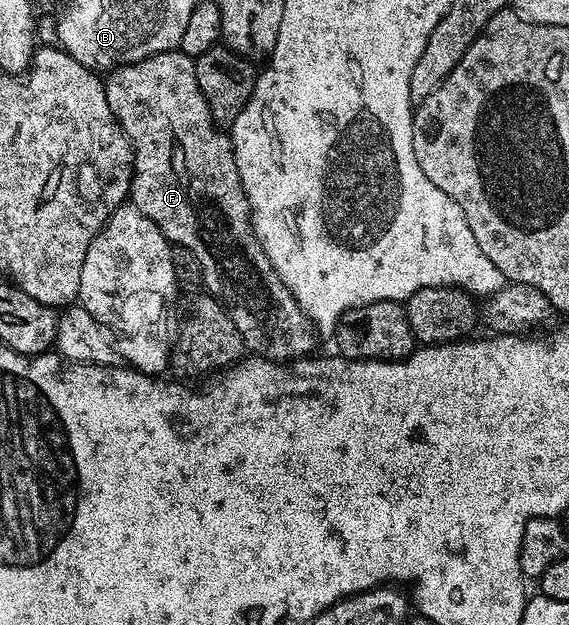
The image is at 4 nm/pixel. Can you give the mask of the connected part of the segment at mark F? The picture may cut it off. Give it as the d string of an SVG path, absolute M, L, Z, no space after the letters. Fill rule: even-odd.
M181 49L162 51L159 55L151 55L148 59L141 59L135 63L126 63L123 67L116 67L105 76L108 109L112 109L116 121L122 127L122 132L130 138L130 145L134 148L134 175L130 179L129 202L133 203L136 209L140 209L140 213L144 213L144 217L148 217L148 221L152 221L157 225L164 233L164 237L169 239L175 248L183 247L198 262L198 267L202 270L202 279L206 282L204 284L205 290L223 303L226 307L226 312L232 317L236 329L240 329L240 337L243 344L249 350L251 347L254 350L251 352L255 356L275 361L293 361L309 356L313 352L310 350L314 347L314 339L316 340L314 322L300 309L296 297L292 297L292 293L286 288L284 281L280 281L272 261L268 261L268 257L256 237L254 222L250 219L248 197L244 193L244 185L240 181L240 173L236 169L234 146L229 134L220 129L218 124L214 122L212 113L208 109L208 101L204 101L204 93L200 93L200 85L196 81L194 60L195 56L186 55Z

